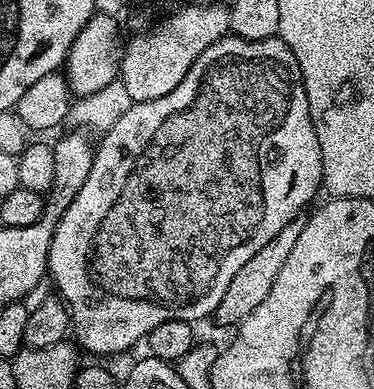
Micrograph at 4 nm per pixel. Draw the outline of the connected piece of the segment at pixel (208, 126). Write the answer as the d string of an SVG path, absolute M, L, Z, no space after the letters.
M234 34L222 36L217 42L213 42L213 46L209 46L197 58L197 62L193 62L193 66L189 70L189 74L185 74L185 78L181 80L177 86L177 90L169 90L169 94L165 94L165 98L157 98L150 100L144 104L132 103L129 110L125 110L125 114L121 114L121 119L113 122L113 126L107 132L102 133L101 139L98 141L95 149L95 161L89 170L89 178L85 178L85 186L81 186L81 190L77 194L77 198L73 198L73 202L69 206L69 210L65 210L65 214L55 226L55 233L51 239L51 249L49 250L49 258L47 259L47 270L50 279L55 279L54 291L60 300L67 305L67 311L71 314L71 326L73 329L74 339L77 341L78 347L84 353L96 352L99 356L115 356L118 352L127 352L135 343L146 341L148 334L161 326L161 322L169 322L170 320L185 320L188 322L196 322L195 320L203 320L212 315L215 307L221 302L221 294L225 294L229 282L233 282L233 274L237 274L237 270L241 270L241 266L245 266L245 262L249 262L249 258L253 258L253 254L257 254L257 250L261 250L261 246L265 246L265 242L269 242L281 229L300 215L299 212L318 192L321 192L323 182L323 163L321 162L321 150L317 146L317 134L313 130L313 122L309 118L309 98L305 94L305 86L301 78L301 70L297 58L293 54L293 50L289 50L289 46L284 40L278 36L270 36L264 40L246 40Z

